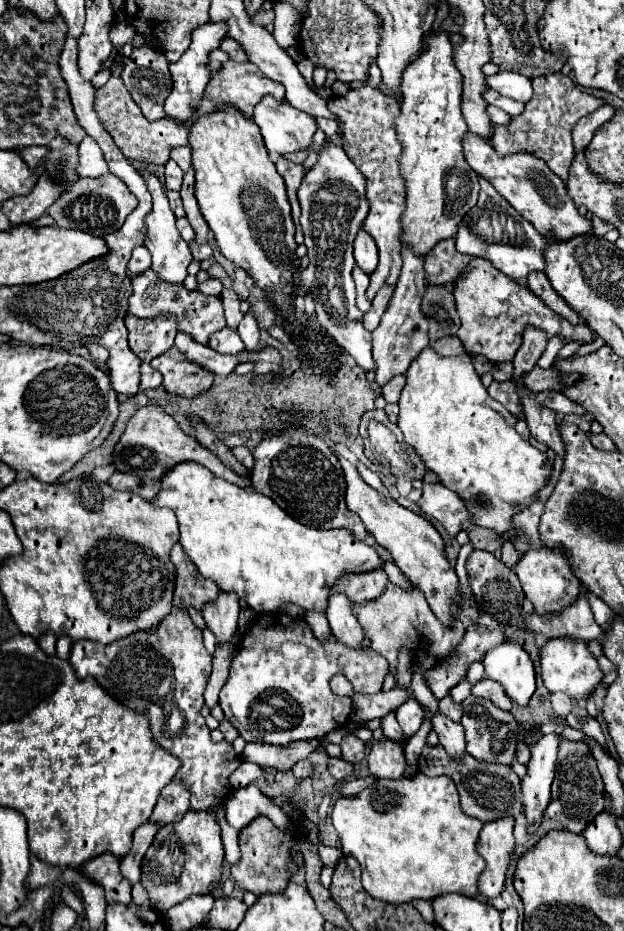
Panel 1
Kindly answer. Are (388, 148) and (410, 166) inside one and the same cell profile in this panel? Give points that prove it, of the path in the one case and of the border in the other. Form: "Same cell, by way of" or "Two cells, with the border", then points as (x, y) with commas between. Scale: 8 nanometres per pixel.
Two cells, with the border (400, 104), (400, 113), (398, 113), (394, 121), (396, 135), (402, 146), (398, 163), (405, 191), (405, 211), (401, 214), (400, 220)

